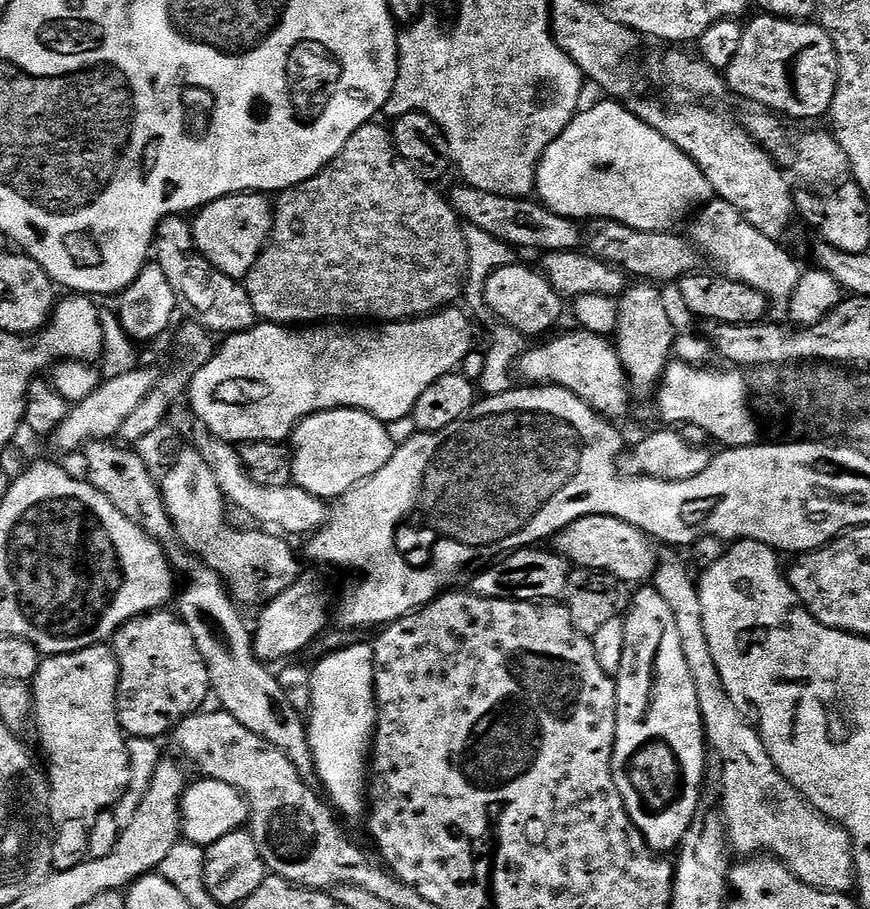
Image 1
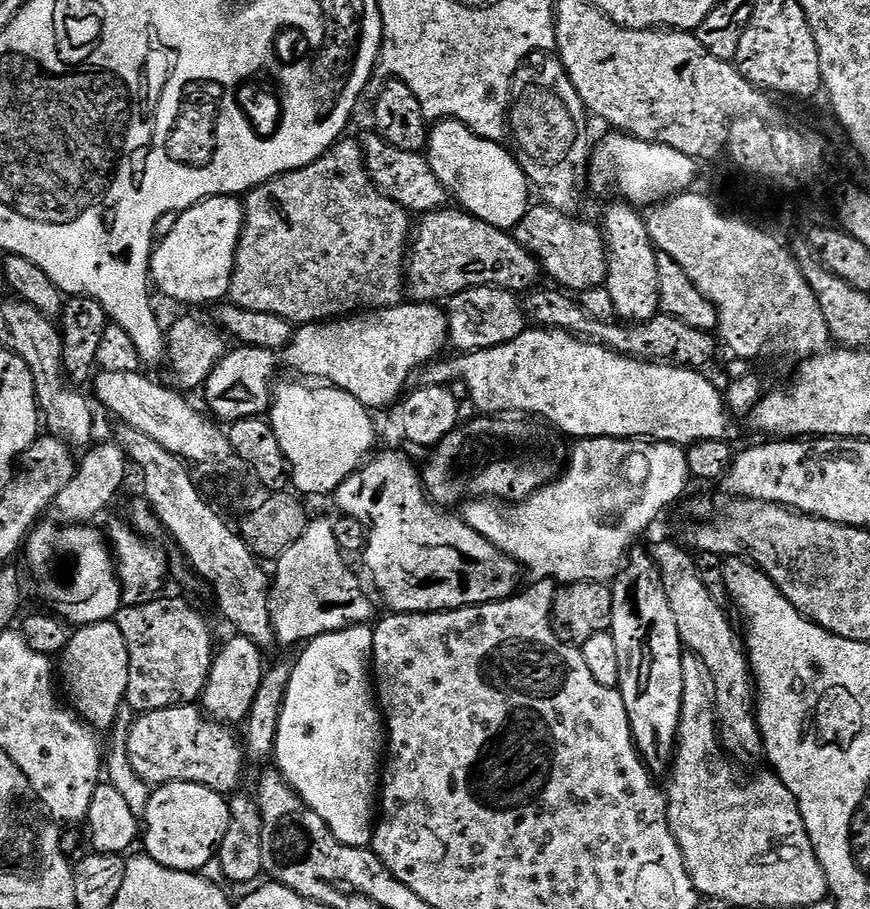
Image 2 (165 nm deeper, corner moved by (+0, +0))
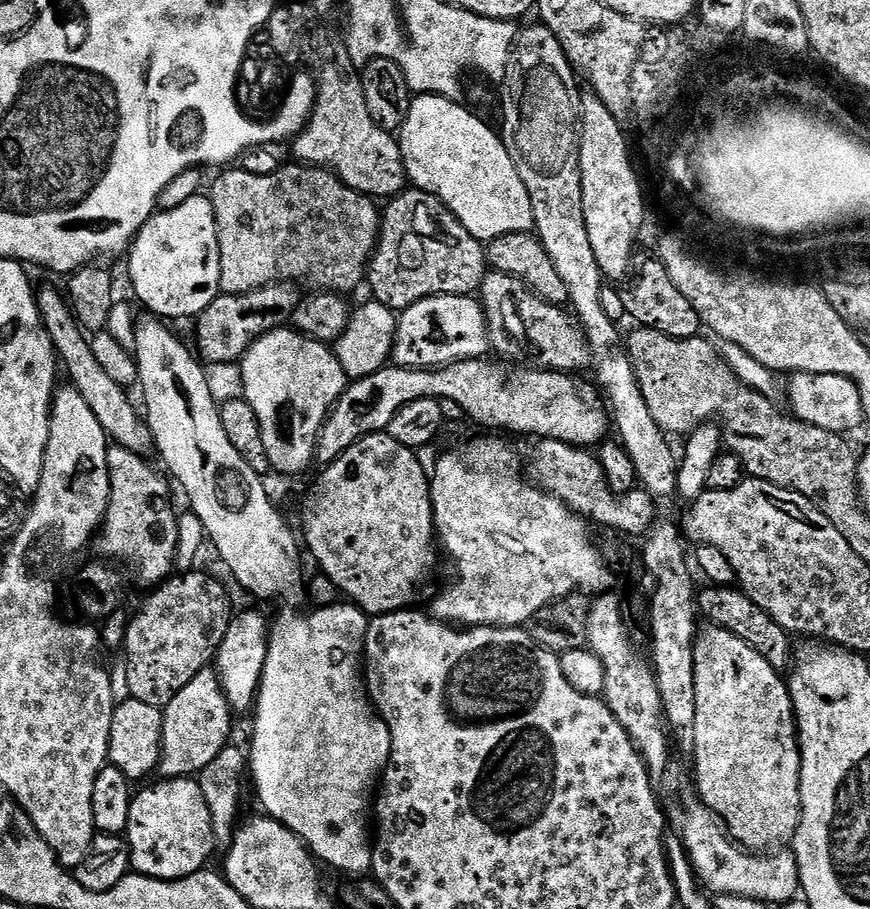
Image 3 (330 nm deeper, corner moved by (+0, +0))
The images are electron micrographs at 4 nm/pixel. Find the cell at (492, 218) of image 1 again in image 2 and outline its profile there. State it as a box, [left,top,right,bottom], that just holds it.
[362,135,449,214]

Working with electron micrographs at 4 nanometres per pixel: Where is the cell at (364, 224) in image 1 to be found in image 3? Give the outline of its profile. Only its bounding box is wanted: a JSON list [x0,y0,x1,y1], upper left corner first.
[210,163,381,296]

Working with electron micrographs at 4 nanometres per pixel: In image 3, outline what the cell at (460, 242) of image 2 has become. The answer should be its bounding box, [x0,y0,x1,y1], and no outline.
[366,190,490,310]

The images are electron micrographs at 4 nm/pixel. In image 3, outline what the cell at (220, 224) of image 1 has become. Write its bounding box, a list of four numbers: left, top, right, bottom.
[126,194,220,318]

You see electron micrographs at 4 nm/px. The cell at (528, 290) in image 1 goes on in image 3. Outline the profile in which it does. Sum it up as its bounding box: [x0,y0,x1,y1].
[391,295,490,368]

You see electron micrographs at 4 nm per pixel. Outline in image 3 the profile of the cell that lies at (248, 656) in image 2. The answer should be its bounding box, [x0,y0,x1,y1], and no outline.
[158,667,234,780]

